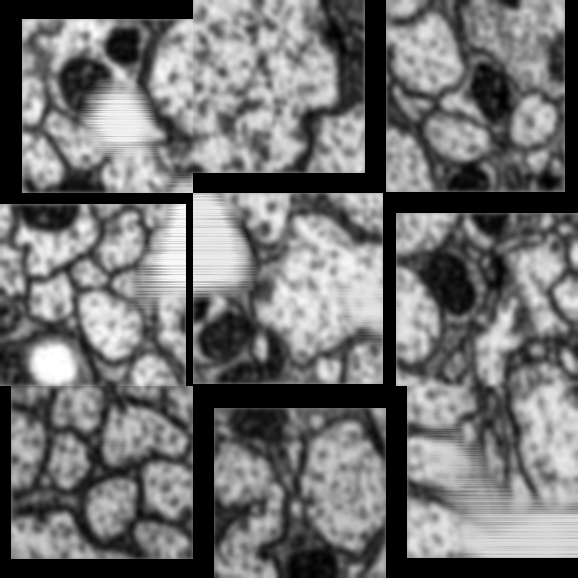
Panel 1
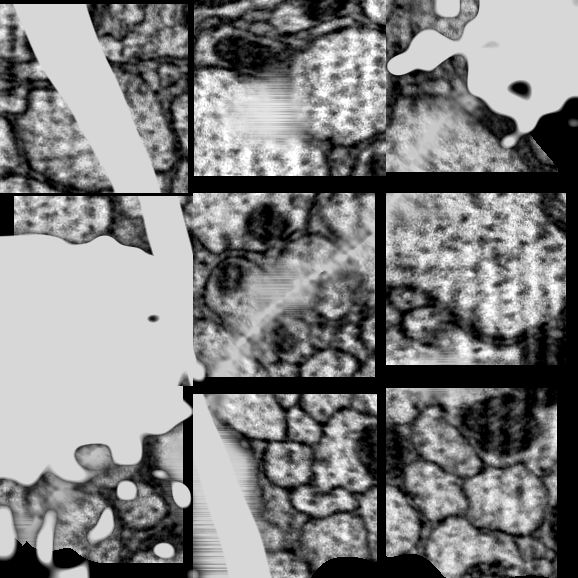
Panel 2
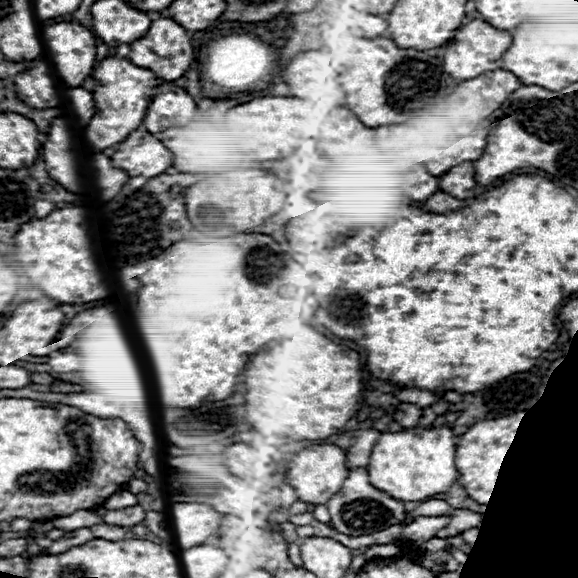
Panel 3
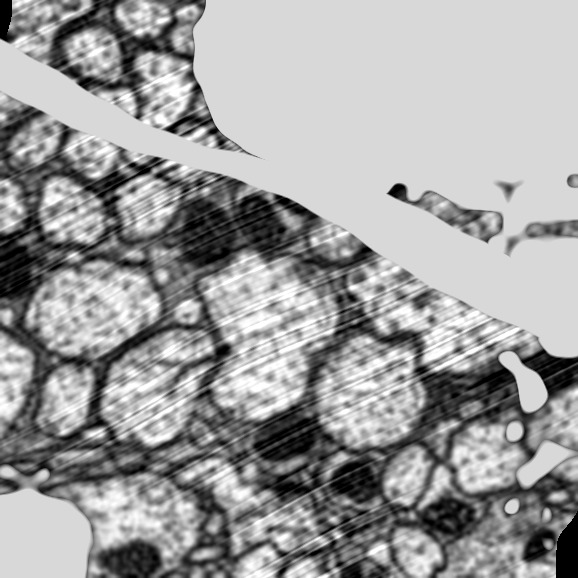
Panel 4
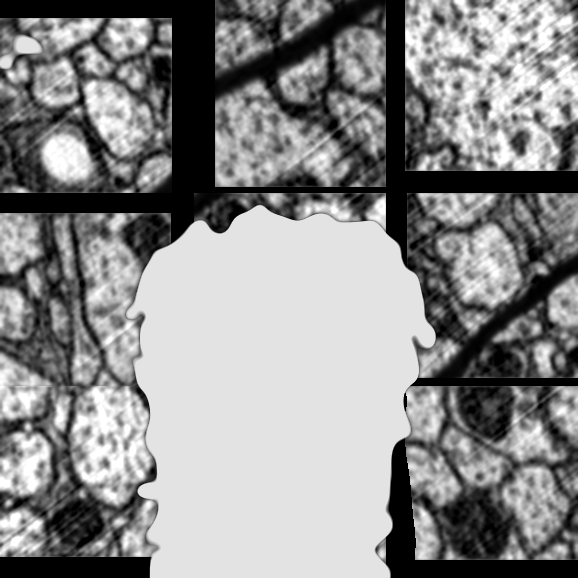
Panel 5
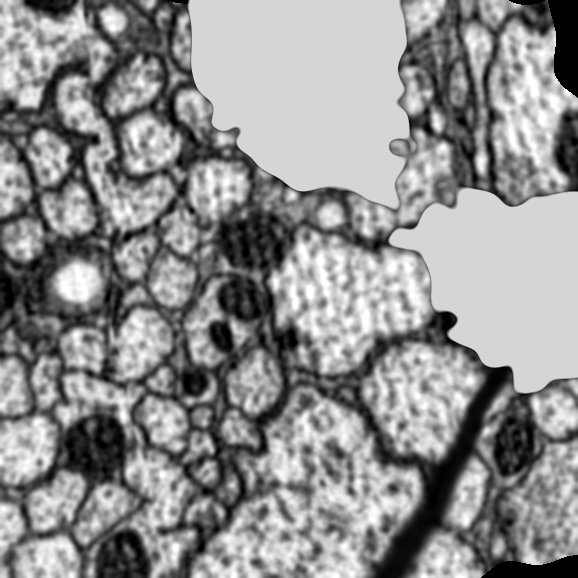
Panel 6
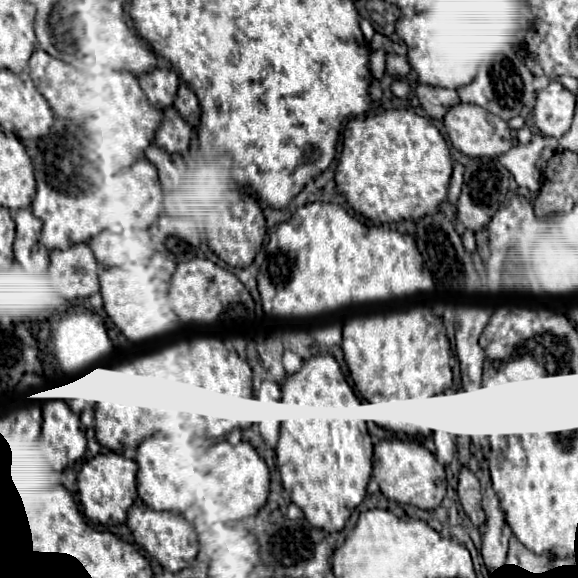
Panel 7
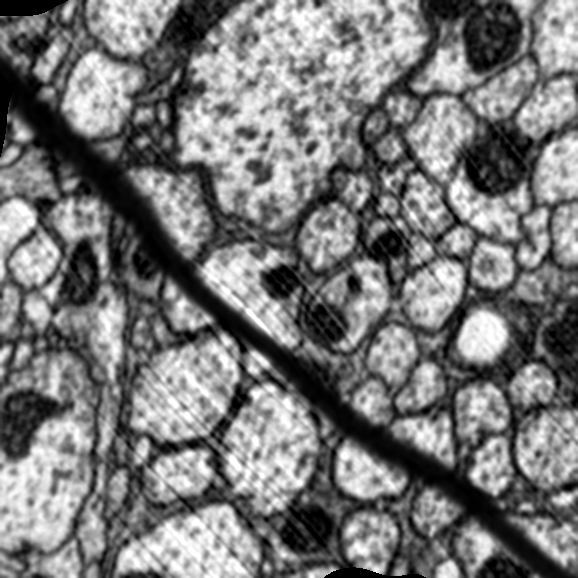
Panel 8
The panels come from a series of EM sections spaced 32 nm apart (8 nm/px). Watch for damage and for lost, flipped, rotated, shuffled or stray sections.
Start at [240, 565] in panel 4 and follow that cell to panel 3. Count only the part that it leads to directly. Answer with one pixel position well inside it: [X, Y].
[186, 525]

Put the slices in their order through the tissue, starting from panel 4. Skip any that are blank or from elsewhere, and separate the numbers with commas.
4, 1, 6, 5, 8, 7, 2, 3

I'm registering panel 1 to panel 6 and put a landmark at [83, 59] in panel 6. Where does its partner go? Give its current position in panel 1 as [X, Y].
[121, 551]

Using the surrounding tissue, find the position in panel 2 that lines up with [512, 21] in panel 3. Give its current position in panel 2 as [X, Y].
[465, 526]

